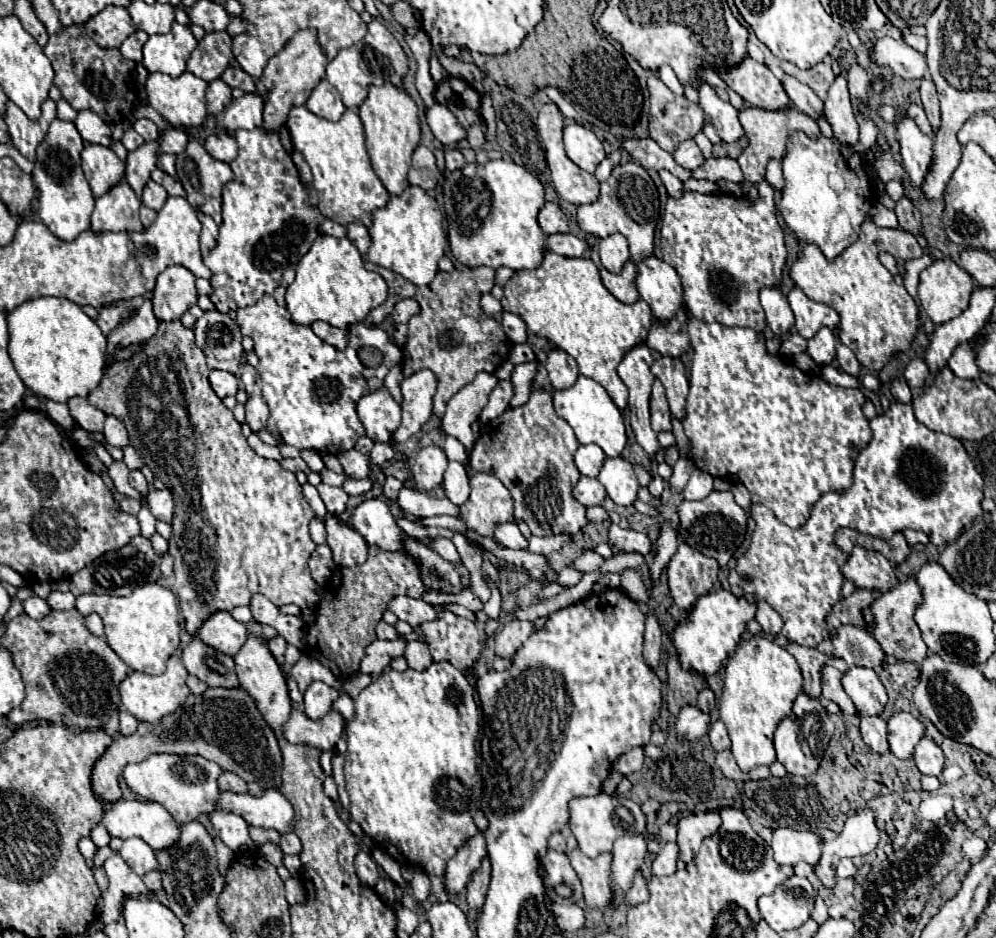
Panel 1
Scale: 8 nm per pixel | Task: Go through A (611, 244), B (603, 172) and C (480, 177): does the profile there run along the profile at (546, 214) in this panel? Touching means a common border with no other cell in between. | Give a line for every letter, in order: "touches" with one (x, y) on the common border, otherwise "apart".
A: apart
B: apart
C: touches (537, 220)

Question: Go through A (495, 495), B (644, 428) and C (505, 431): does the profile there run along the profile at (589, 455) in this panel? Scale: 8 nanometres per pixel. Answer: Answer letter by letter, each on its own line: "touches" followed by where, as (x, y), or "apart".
A: apart
B: apart
C: touches (574, 461)

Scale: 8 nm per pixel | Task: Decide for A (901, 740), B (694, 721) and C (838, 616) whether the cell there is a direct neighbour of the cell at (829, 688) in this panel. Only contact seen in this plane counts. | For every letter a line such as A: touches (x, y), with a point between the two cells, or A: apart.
A: apart
B: apart
C: apart

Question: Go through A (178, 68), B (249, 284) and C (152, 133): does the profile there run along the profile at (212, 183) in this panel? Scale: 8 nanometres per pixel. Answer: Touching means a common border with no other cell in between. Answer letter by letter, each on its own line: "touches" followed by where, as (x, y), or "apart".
A: apart
B: touches (221, 192)
C: apart

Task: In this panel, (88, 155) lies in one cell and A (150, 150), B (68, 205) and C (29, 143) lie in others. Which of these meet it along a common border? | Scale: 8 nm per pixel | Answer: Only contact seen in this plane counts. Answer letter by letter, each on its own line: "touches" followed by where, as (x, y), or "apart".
A: touches (124, 170)
B: touches (84, 175)
C: apart

